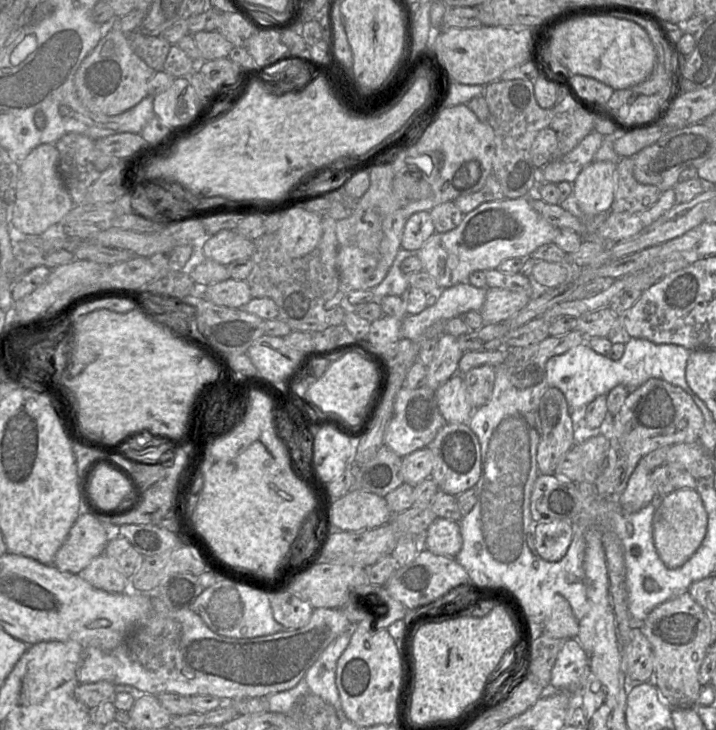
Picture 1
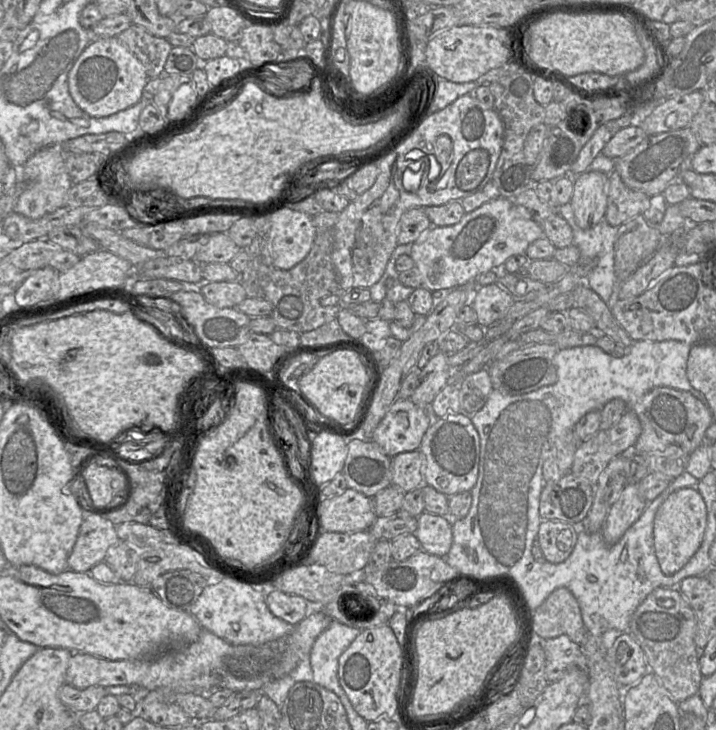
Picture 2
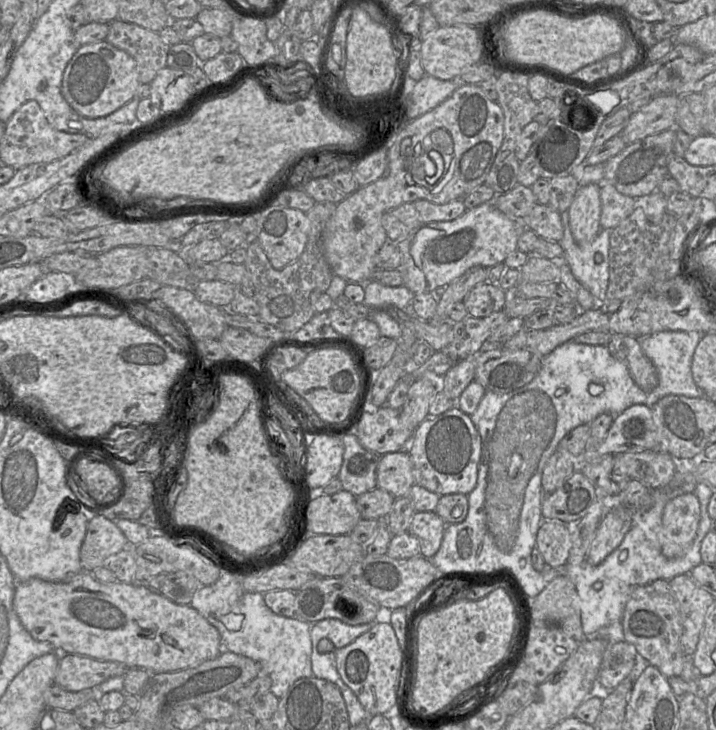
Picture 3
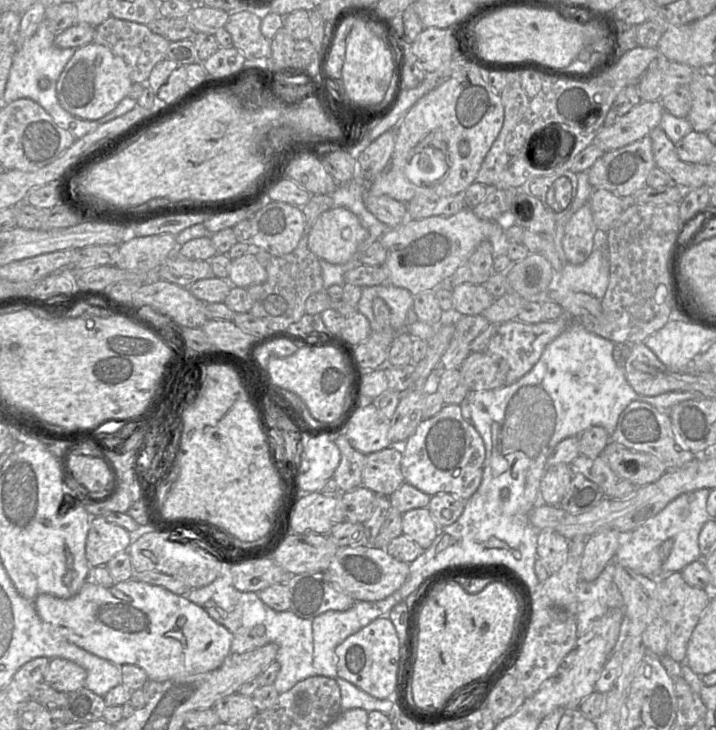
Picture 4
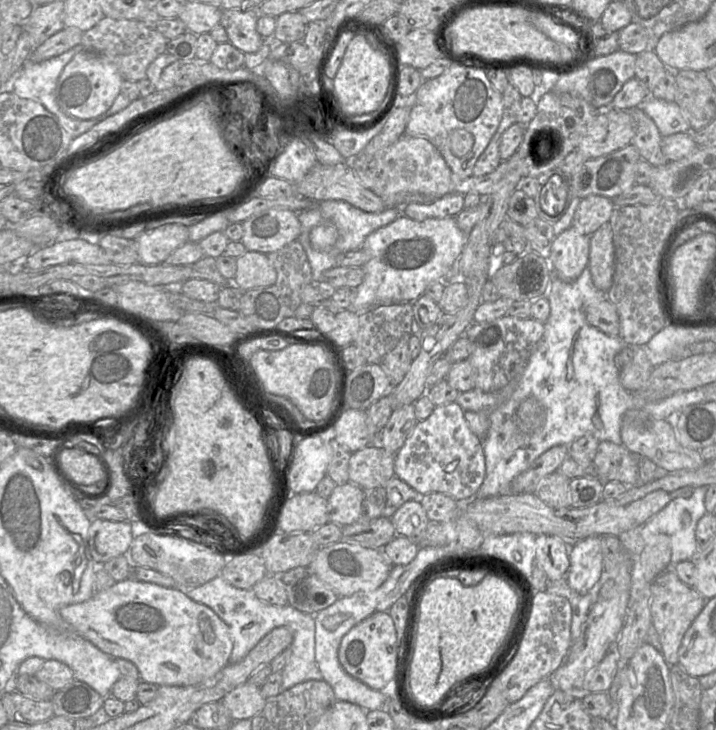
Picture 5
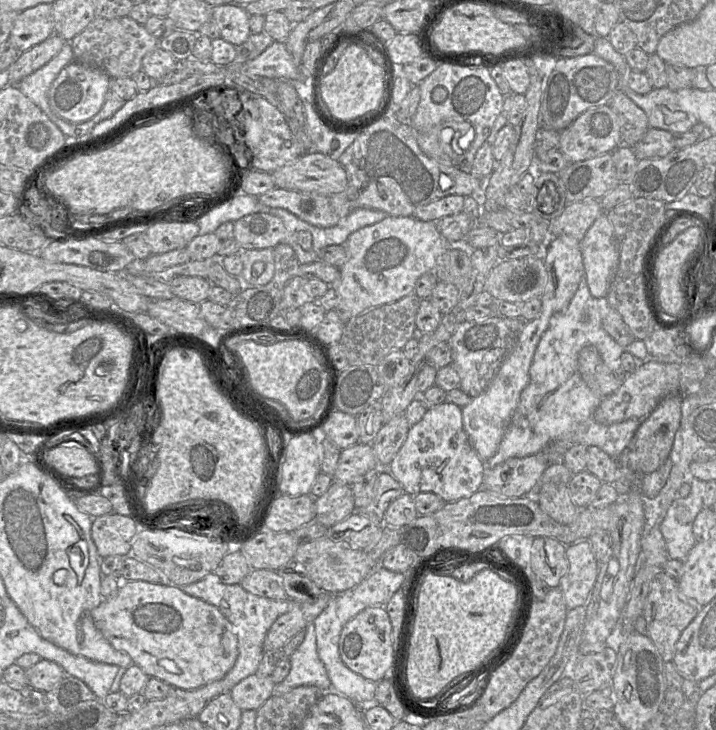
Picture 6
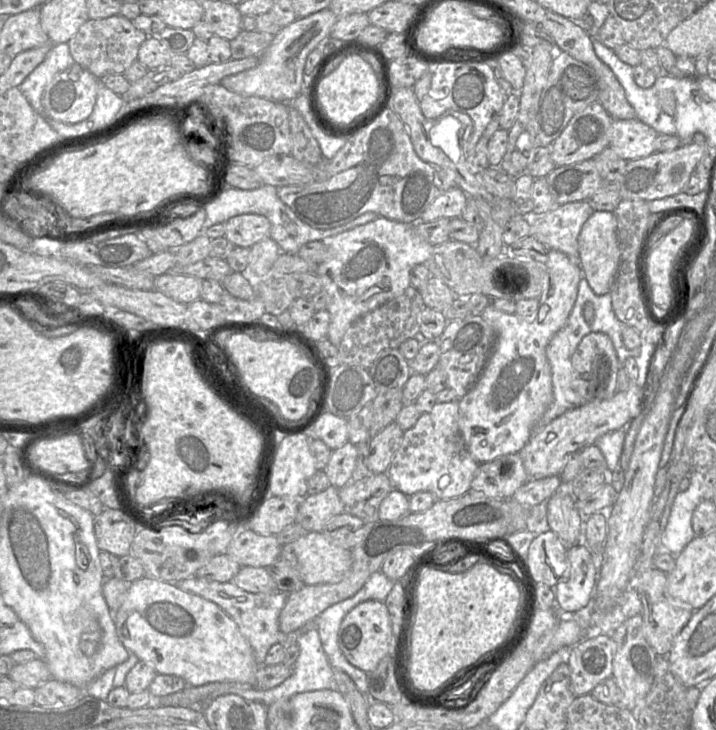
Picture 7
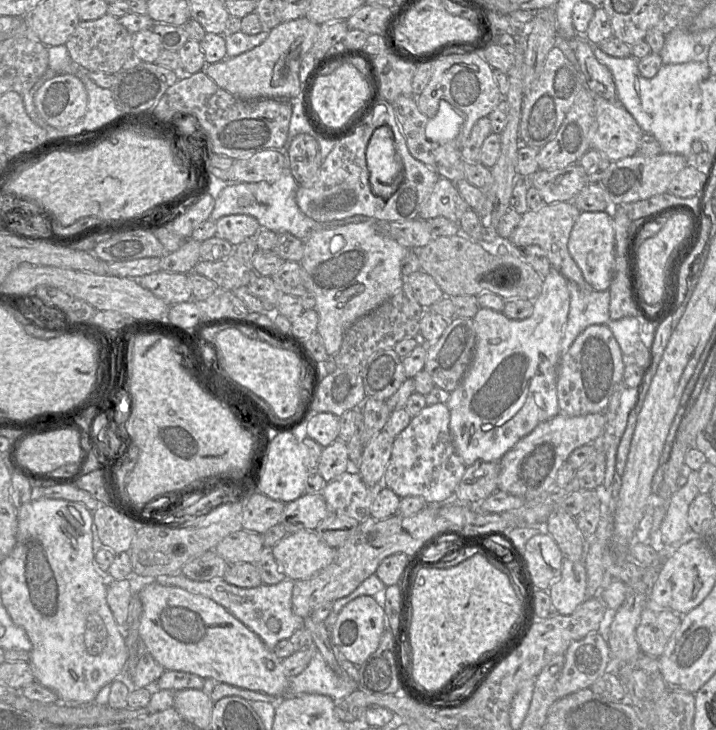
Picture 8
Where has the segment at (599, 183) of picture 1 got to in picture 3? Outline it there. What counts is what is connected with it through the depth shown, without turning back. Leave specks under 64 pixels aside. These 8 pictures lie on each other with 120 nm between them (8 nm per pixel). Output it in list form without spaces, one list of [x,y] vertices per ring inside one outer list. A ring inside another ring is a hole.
[[[601,184],[579,186],[568,209],[572,236],[578,245],[590,244],[601,228]]]

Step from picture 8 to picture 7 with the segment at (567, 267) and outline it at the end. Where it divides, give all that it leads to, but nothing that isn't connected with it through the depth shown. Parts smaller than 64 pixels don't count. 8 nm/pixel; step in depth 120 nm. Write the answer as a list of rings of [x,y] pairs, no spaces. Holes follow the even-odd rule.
[[[588,201],[569,202],[544,214],[522,215],[530,225],[530,236],[547,246],[566,254],[580,266],[578,236],[595,210]]]

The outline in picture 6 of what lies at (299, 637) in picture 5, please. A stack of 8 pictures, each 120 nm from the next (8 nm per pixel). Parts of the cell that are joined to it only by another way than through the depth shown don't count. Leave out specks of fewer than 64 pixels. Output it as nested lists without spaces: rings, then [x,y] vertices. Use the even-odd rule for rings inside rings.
[[[210,573],[202,580],[177,586],[184,593],[201,599],[215,607],[227,618],[234,628],[238,640],[238,657],[232,669],[222,679],[225,692],[240,681],[256,673],[263,656],[263,643],[267,632],[276,619],[291,608],[291,600],[272,600],[247,592],[240,584],[226,585],[214,574]],[[314,621],[306,627],[303,642],[289,660],[289,674],[275,686],[273,696],[281,696],[300,686],[314,686],[320,691],[330,691],[332,685],[317,652]]]

